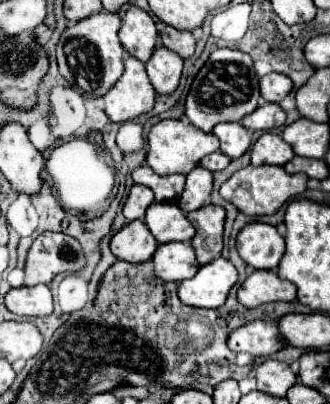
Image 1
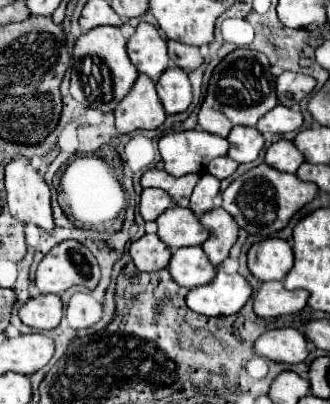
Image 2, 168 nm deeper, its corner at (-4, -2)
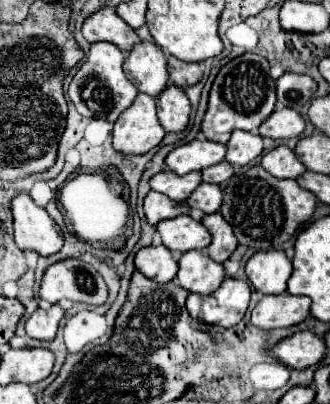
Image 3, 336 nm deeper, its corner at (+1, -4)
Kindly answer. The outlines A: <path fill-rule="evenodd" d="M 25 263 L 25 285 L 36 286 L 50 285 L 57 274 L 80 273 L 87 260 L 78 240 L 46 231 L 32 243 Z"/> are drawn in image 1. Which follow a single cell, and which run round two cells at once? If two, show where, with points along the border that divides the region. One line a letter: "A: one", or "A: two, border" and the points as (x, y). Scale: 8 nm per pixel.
A: one

